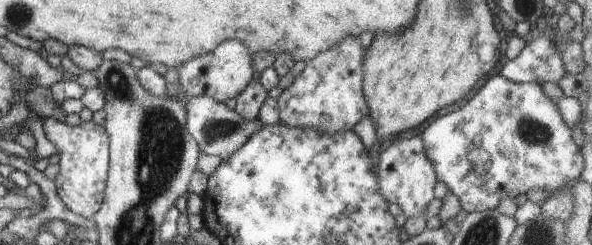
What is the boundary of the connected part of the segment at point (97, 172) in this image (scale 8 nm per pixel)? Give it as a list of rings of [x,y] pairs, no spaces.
[[[42,118],[45,137],[58,150],[59,173],[54,183],[61,201],[75,215],[91,219],[99,211],[110,166],[110,141],[106,129],[93,121],[81,122],[76,127],[61,123],[54,118]]]

